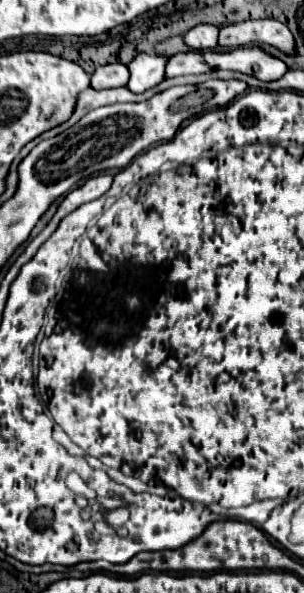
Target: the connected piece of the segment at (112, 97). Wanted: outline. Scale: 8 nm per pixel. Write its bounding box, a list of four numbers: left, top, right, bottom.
[73,81,169,121]

